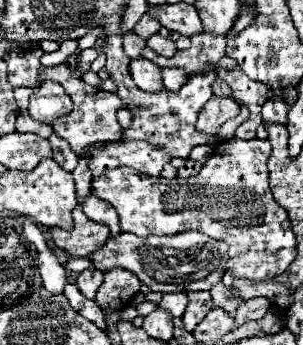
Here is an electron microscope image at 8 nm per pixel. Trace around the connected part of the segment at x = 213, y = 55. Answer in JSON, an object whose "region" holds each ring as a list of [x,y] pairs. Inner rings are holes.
{"region":[[[199,33],[190,37],[191,47],[185,51],[177,51],[173,59],[163,59],[149,47],[145,47],[143,55],[145,59],[151,59],[159,67],[183,67],[189,75],[199,73],[205,67],[213,67],[221,61],[225,55],[225,37],[223,35],[211,35],[211,33]]]}

